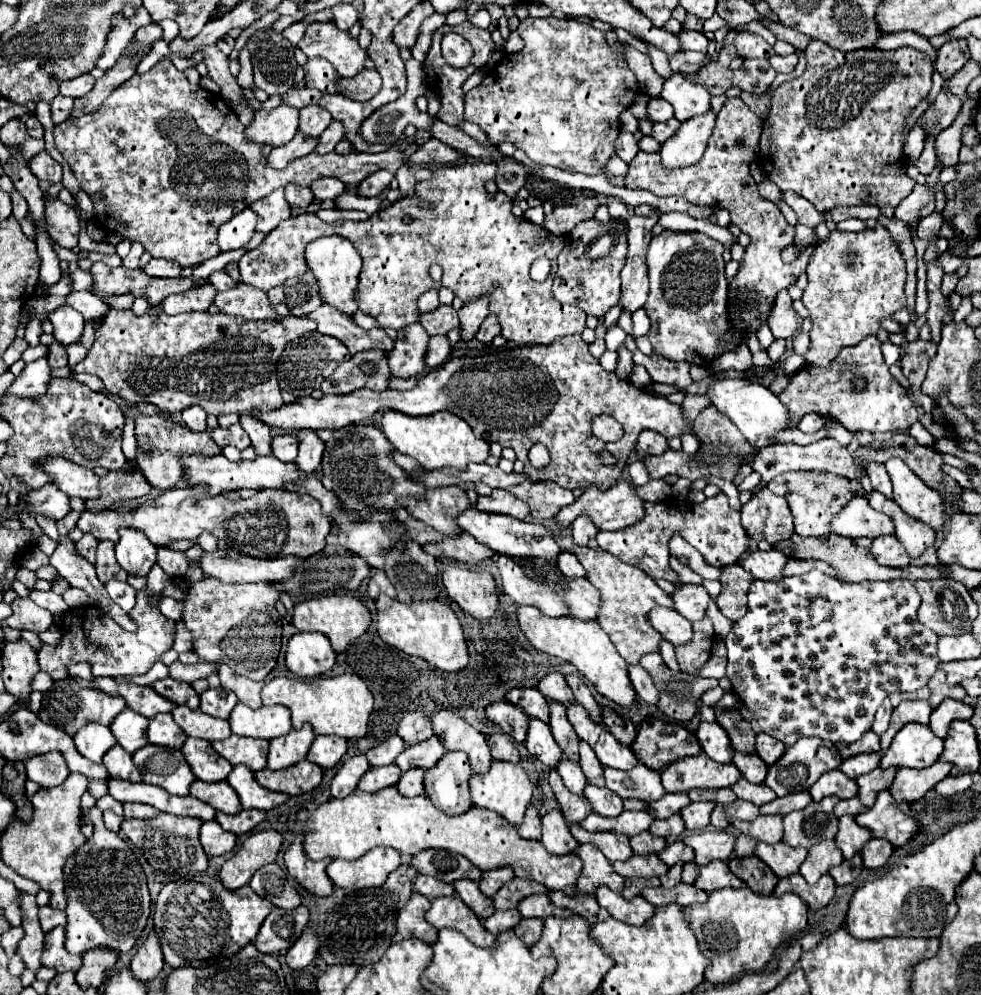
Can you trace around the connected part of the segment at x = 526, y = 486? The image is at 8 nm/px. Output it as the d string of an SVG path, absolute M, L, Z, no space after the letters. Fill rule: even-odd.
M539 481L539 483L521 483L517 487L511 487L519 499L529 503L531 515L535 519L553 519L561 507L567 507L575 501L573 491L563 489L555 481Z

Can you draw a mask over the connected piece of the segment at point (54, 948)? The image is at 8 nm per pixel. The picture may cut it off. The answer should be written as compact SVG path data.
M55 927L45 935L41 963L57 971L77 971L81 967L81 955L73 955L65 949L65 927Z

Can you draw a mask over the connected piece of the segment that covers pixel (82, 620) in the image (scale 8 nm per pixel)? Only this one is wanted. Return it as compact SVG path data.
M147 589L137 591L137 603L127 613L129 619L137 625L137 631L129 633L121 625L115 623L115 619L109 613L103 613L97 607L89 607L85 613L77 613L77 609L71 609L63 619L63 637L59 645L43 645L39 649L39 665L45 673L49 673L53 679L65 679L65 667L73 663L89 663L91 673L95 677L135 677L145 675L151 665L171 649L173 645L173 627L175 623L165 619L165 615L153 605L153 595Z

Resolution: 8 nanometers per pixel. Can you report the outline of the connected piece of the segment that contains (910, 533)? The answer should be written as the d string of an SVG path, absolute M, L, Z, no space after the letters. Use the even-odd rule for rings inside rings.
M881 501L877 507L879 509L883 509L883 507L887 509L889 517L891 517L891 521L895 525L895 535L907 547L911 557L919 557L927 547L933 545L935 531L929 525L925 525L923 521L917 521L917 519L909 517L907 513L903 513L903 509L899 505L893 511L891 501L887 501L887 503Z

